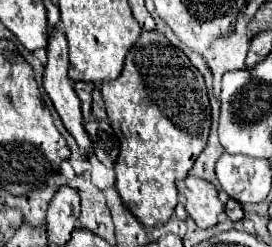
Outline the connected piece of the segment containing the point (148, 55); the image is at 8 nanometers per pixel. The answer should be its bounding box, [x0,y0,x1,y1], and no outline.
[100,30,210,228]

